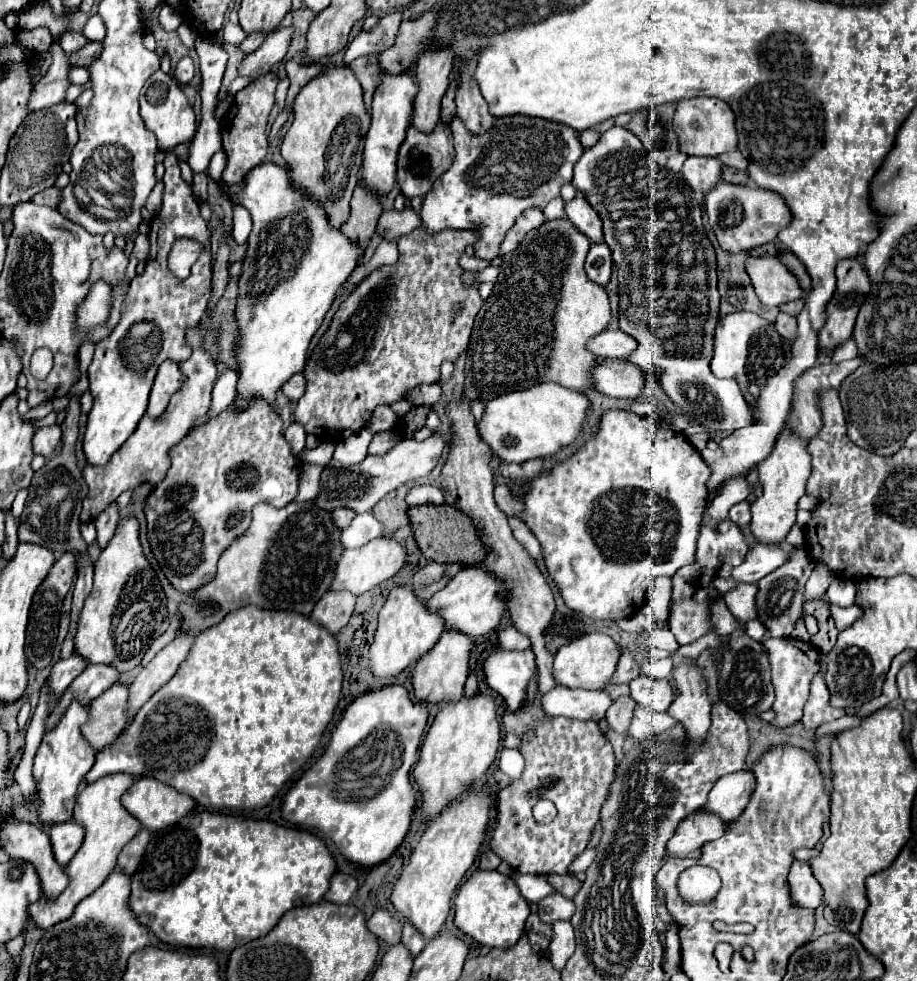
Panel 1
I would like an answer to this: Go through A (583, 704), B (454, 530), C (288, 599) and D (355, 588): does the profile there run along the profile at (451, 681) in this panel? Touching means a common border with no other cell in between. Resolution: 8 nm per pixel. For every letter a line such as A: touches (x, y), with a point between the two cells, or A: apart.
A: apart
B: apart
C: apart
D: apart

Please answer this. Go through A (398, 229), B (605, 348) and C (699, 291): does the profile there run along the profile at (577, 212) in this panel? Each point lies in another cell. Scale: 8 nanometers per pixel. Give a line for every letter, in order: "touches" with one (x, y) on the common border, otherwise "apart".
A: apart
B: apart
C: touches (594, 209)

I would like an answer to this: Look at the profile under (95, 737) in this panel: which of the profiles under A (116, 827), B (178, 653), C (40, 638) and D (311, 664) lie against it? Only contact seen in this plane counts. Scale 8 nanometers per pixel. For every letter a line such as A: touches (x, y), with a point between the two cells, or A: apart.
A: apart
B: touches (126, 704)
C: apart
D: touches (114, 740)

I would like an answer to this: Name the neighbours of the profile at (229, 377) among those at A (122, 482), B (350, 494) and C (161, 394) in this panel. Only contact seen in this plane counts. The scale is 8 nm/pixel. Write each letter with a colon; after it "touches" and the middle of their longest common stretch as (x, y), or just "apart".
A: touches (210, 398)
B: apart
C: apart

